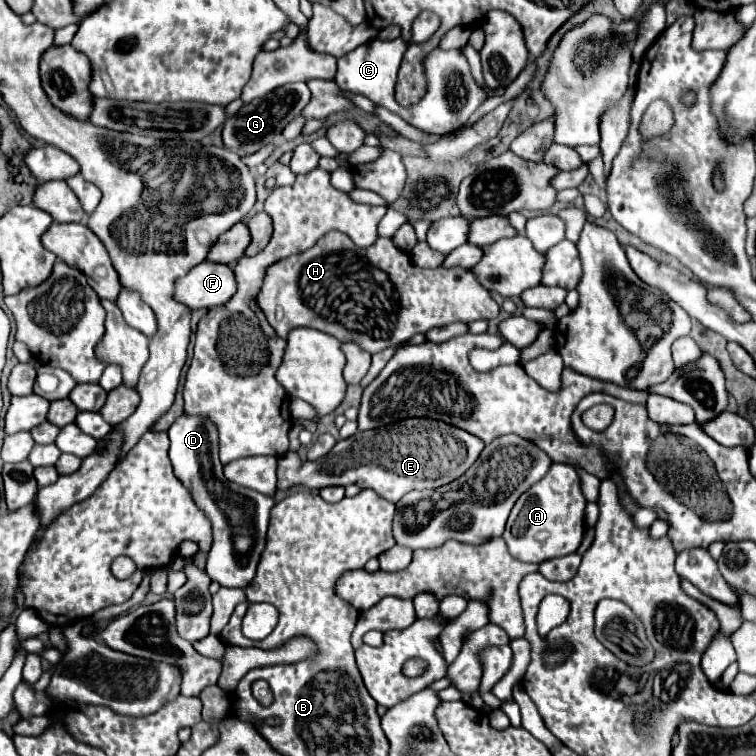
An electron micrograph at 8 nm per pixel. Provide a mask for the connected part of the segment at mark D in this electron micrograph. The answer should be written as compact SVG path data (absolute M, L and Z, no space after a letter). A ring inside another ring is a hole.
M183 413L175 419L167 433L171 439L169 457L177 477L193 493L197 507L203 509L213 521L213 545L207 557L205 571L211 581L217 581L221 587L245 589L255 577L259 555L265 547L269 511L275 505L275 497L225 481L223 465L219 461L217 427L211 419Z

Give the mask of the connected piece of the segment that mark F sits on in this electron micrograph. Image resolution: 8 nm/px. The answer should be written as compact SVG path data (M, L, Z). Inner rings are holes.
M203 261L193 267L175 285L177 301L189 305L189 309L203 309L225 305L237 291L237 281L231 265Z

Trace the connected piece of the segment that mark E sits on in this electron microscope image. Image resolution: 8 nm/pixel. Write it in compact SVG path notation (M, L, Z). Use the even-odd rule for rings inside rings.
M405 419L397 425L373 431L357 431L353 437L337 441L335 447L317 461L301 463L299 455L289 451L279 459L277 477L279 489L291 485L305 485L309 489L323 489L331 485L359 485L373 489L383 499L397 503L413 489L437 489L461 477L481 455L485 443L467 431L445 425L433 419ZM347 465L357 465L349 467Z

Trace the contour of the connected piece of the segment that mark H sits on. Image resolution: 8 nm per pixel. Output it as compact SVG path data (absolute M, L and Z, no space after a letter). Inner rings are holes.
M329 231L311 249L271 265L257 301L281 339L287 339L291 329L313 327L343 343L353 341L369 353L453 321L471 323L499 315L499 305L471 269L423 269L389 237L361 249L341 231Z

